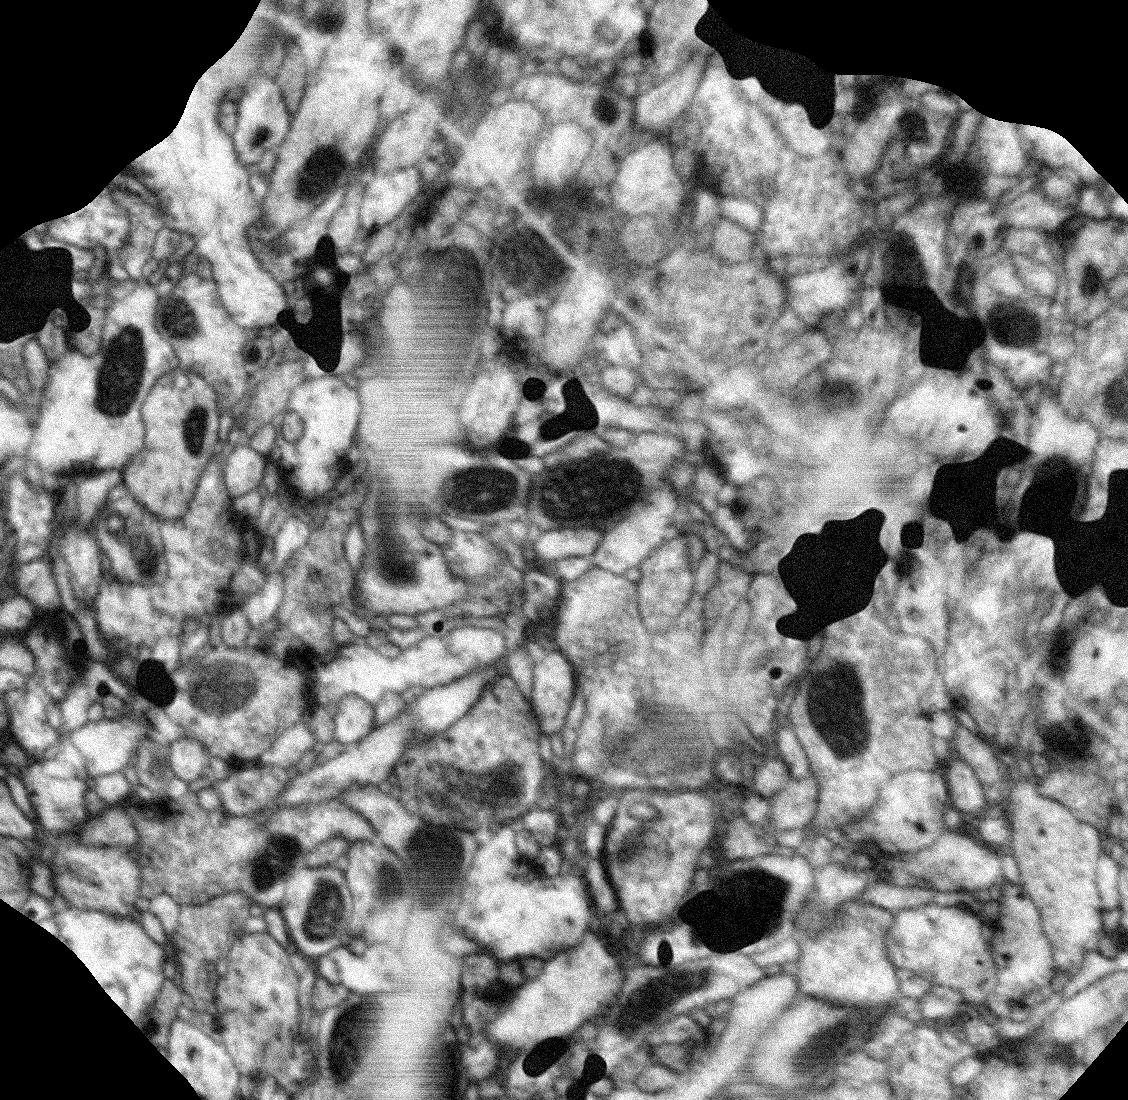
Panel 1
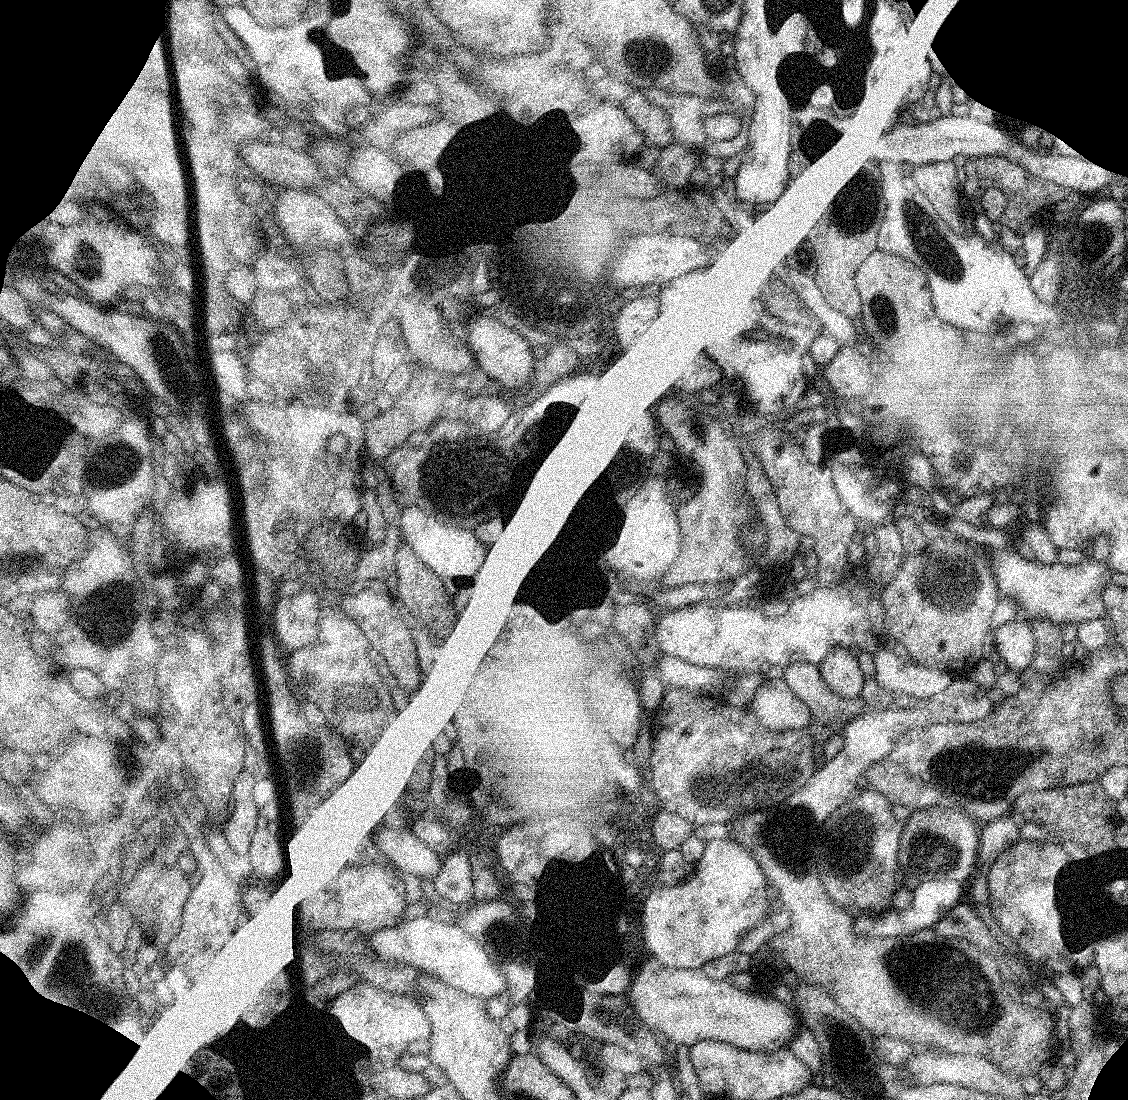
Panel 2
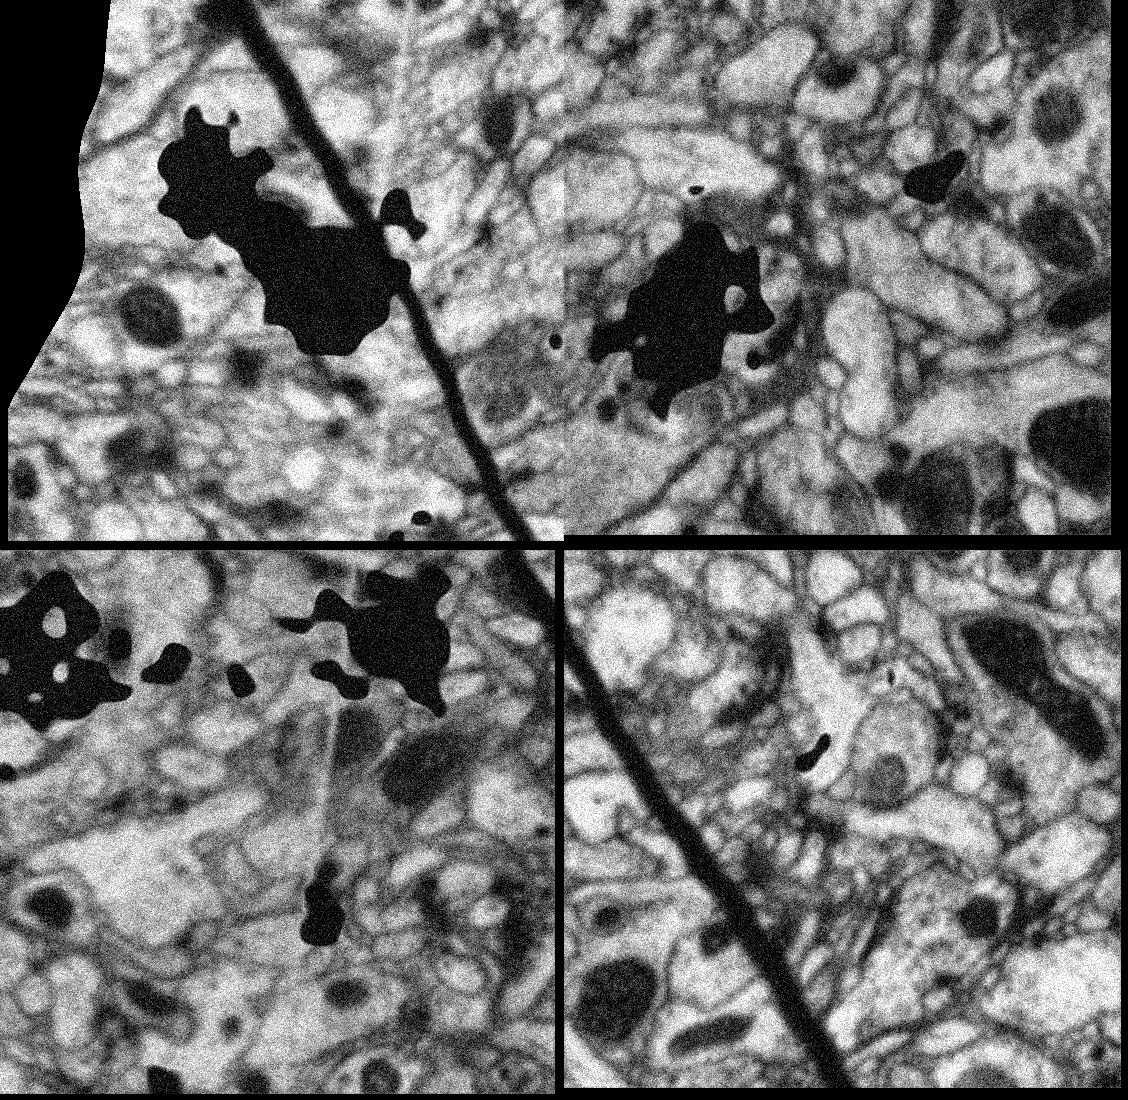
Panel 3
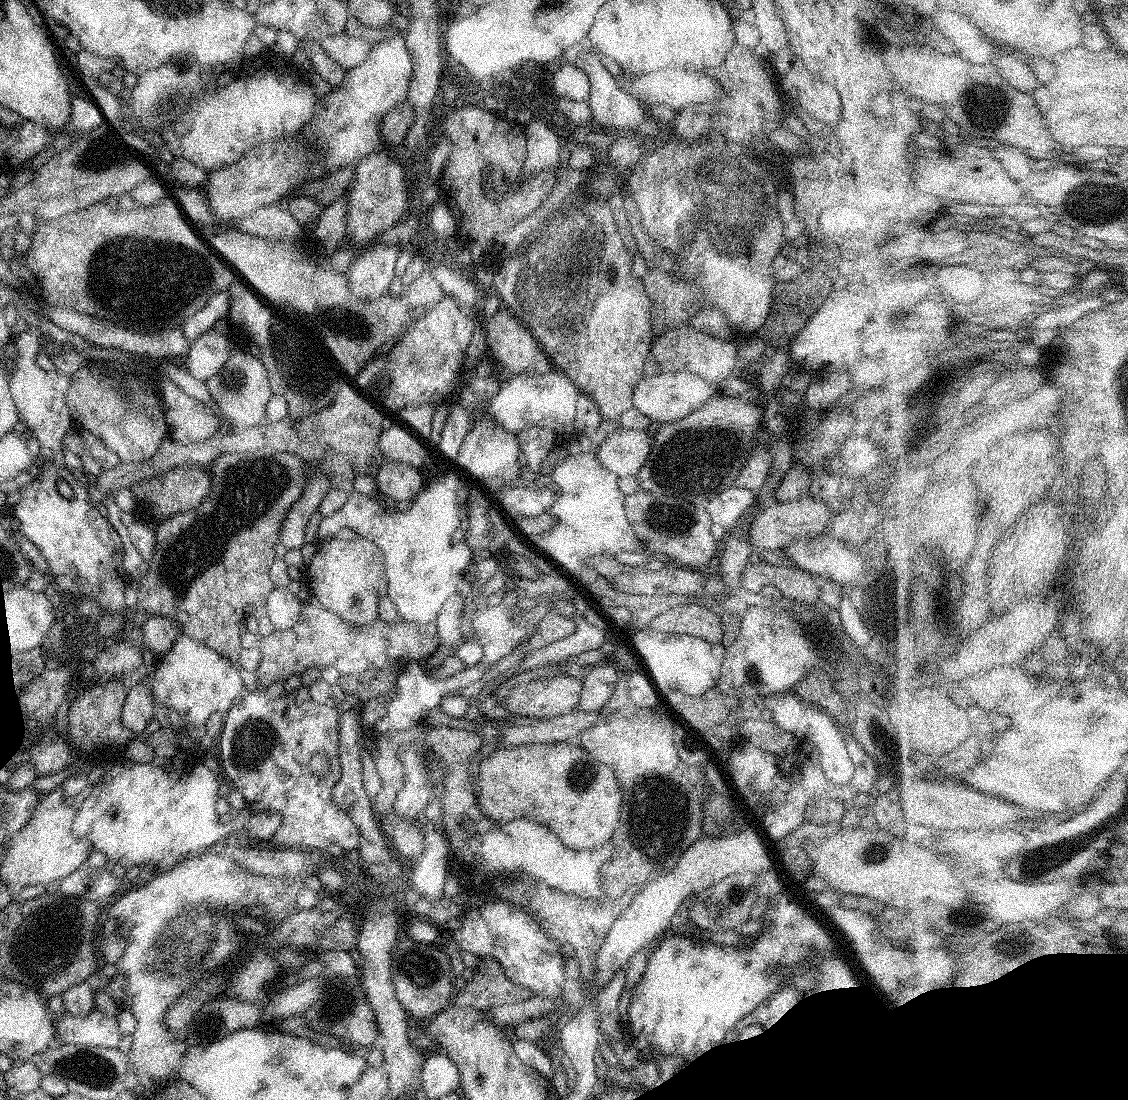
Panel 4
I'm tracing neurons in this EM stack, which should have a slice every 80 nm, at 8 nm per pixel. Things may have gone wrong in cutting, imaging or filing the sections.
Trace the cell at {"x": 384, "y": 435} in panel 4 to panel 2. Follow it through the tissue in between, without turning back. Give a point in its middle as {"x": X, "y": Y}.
{"x": 808, "y": 683}

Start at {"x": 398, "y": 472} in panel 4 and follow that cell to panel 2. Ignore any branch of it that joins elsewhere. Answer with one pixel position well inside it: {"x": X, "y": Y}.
{"x": 842, "y": 669}

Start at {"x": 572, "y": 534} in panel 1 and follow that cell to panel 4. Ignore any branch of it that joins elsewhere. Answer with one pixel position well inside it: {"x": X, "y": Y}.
{"x": 623, "y": 454}

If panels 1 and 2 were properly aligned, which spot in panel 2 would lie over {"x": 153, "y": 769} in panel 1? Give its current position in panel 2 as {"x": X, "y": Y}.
{"x": 1048, "y": 638}

